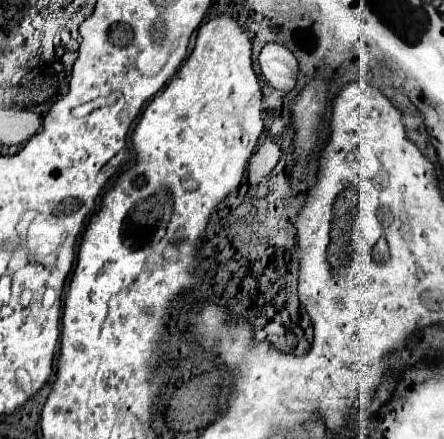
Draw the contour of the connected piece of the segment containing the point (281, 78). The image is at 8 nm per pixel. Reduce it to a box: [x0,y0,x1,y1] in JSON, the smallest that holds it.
[259,43,299,93]

